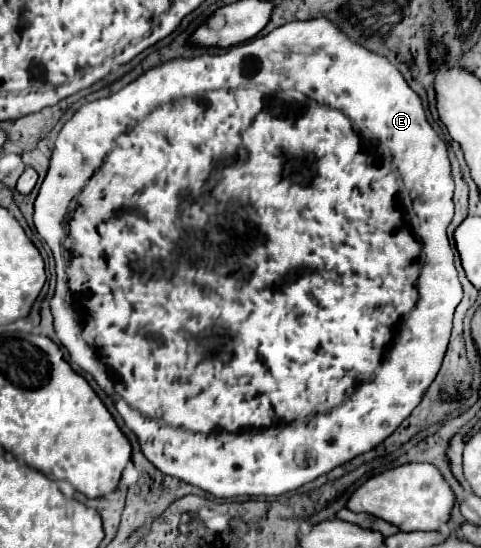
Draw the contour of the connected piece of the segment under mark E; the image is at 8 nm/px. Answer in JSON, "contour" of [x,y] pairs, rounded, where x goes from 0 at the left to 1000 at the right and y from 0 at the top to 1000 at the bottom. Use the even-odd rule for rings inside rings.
{"contour":[[[676,31],[595,42],[547,68],[489,82],[468,97],[347,111],[301,130],[252,166],[177,188],[123,239],[98,323],[73,363],[73,414],[106,451],[114,474],[119,522],[104,560],[116,613],[143,637],[148,655],[173,677],[189,681],[202,703],[235,724],[260,776],[285,794],[297,830],[335,863],[368,870],[447,907],[588,903],[788,812],[871,739],[884,710],[900,699],[933,626],[942,568],[963,542],[942,458],[929,440],[929,411],[942,400],[938,359],[942,323],[933,276],[888,224],[867,170],[842,151],[817,115],[796,100],[767,97],[757,84],[721,75],[721,68],[701,57],[701,46]],[[277,217],[289,221],[268,235]],[[634,294],[642,294],[655,312],[642,312]],[[268,586],[272,604],[260,604]]]}

